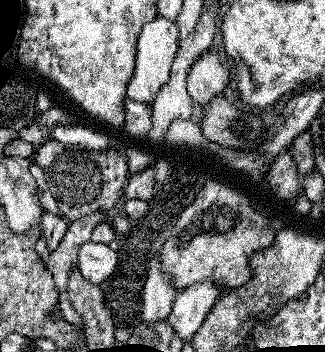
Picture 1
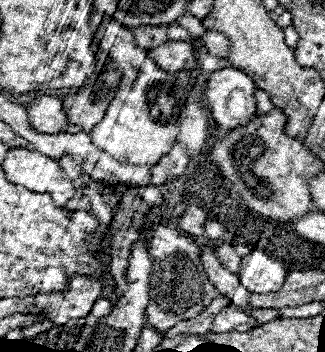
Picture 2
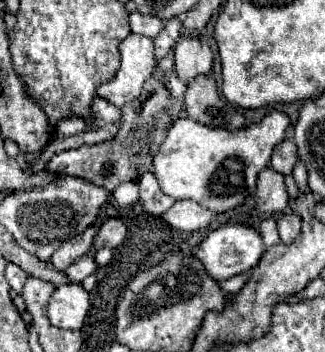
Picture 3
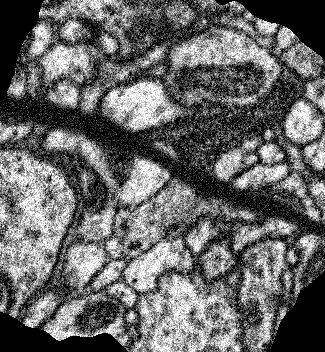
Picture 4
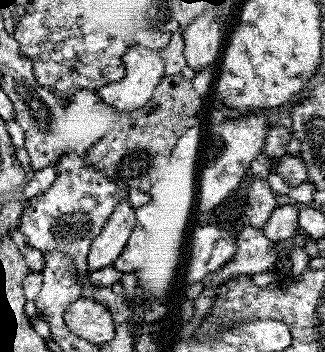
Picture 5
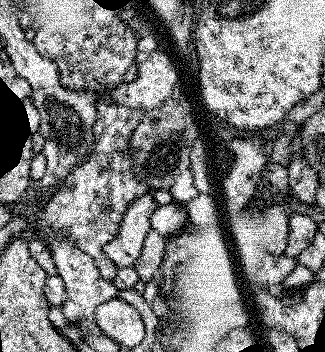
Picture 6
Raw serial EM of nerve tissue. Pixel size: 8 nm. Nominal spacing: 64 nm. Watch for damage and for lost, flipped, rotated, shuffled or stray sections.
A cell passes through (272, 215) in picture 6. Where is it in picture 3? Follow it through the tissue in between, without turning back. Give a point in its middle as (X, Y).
(273, 199)

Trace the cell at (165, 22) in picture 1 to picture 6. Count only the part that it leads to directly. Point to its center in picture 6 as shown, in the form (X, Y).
(160, 73)

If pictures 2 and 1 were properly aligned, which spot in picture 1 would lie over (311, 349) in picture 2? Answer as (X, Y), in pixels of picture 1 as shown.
(28, 325)

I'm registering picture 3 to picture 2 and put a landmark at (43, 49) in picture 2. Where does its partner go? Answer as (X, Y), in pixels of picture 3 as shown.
(259, 56)

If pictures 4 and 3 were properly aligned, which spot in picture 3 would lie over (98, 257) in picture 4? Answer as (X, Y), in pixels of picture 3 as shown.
(181, 58)

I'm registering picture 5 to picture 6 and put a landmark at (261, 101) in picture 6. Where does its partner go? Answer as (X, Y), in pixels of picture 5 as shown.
(256, 87)

